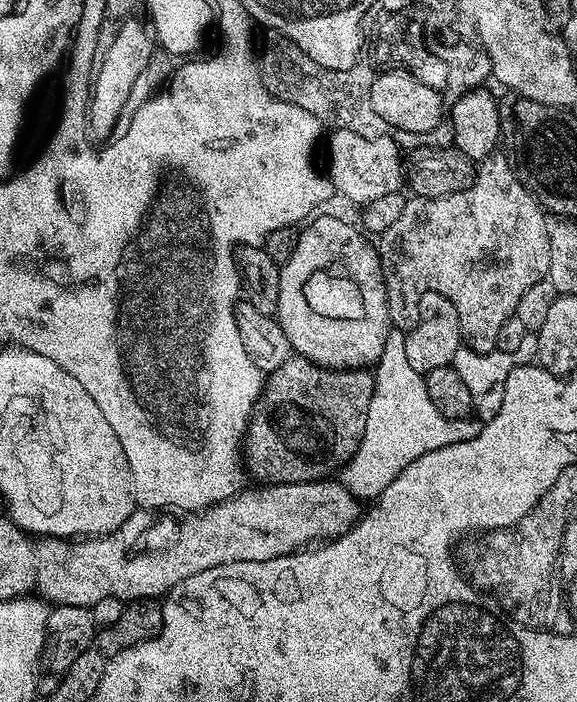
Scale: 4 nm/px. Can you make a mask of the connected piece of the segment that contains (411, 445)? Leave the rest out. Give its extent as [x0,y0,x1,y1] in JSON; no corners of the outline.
[346,327,481,502]

